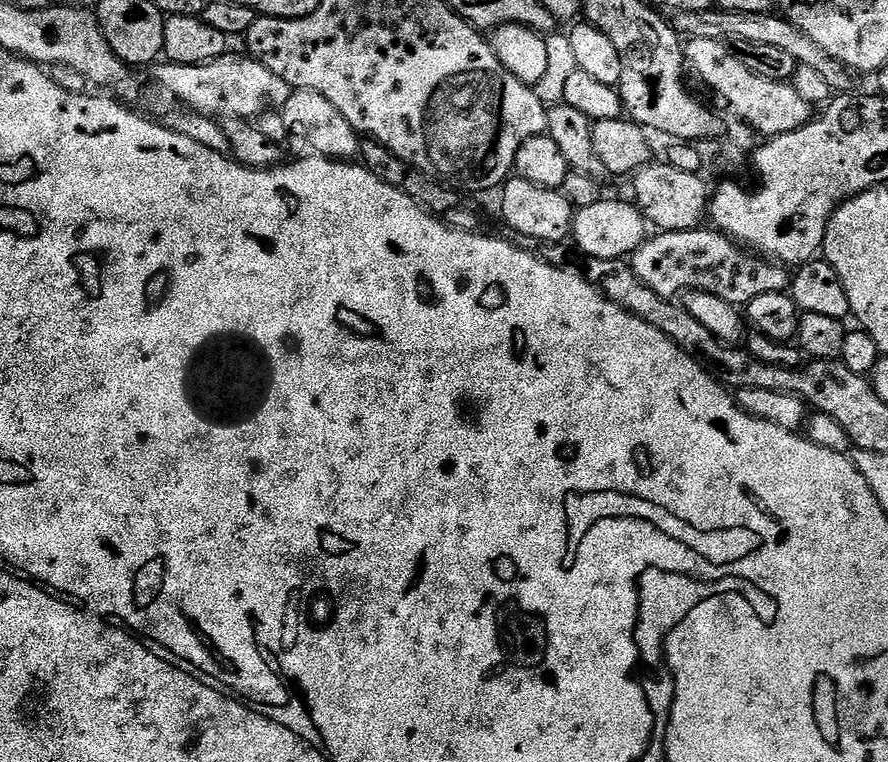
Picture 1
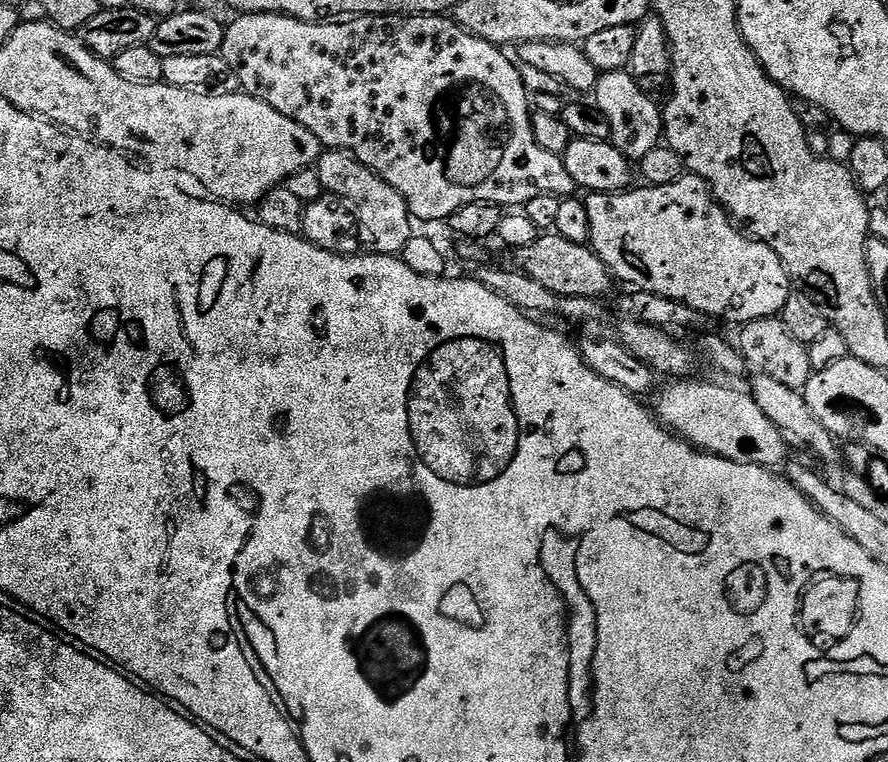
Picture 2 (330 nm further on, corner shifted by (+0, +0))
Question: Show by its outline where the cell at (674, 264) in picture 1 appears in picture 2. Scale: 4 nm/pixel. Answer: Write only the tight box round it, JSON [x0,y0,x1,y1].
[515,234,614,300]

